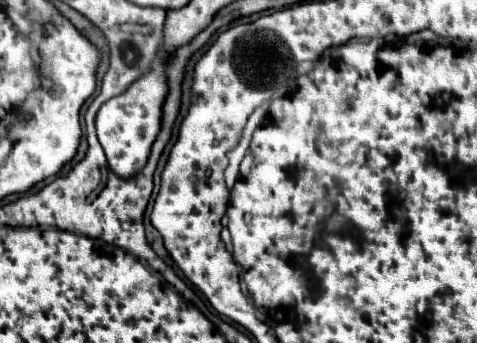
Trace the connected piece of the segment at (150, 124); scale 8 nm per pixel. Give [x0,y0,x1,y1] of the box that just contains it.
[96,60,166,176]

